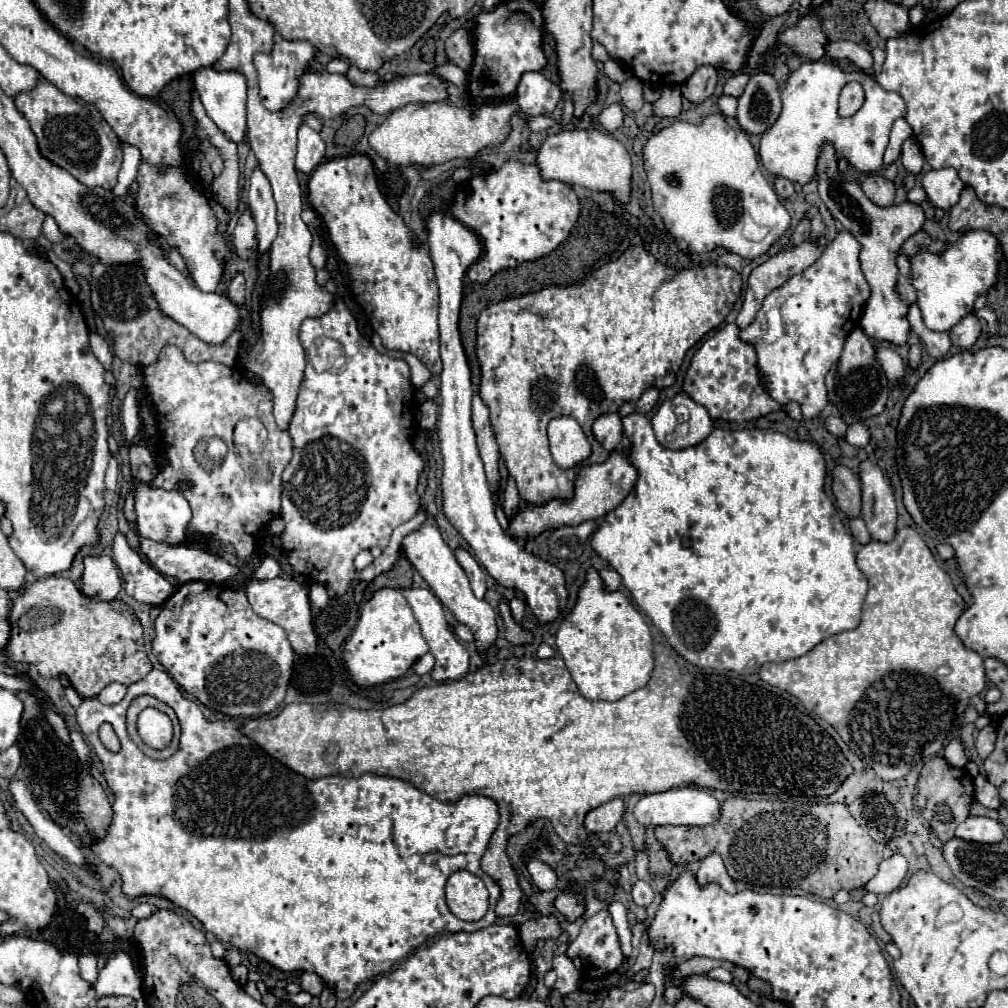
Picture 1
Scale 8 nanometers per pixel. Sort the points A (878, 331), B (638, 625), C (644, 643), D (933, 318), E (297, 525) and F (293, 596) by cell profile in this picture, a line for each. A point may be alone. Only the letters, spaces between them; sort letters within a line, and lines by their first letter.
A
B C
D
E
F

